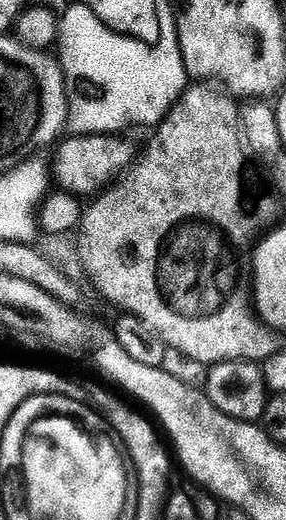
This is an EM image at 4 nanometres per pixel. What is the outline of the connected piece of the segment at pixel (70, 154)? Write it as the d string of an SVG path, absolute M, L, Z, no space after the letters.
M72 134L55 145L56 157L50 172L65 193L77 198L92 198L105 186L111 185L125 170L132 167L134 155L126 141L116 134Z

